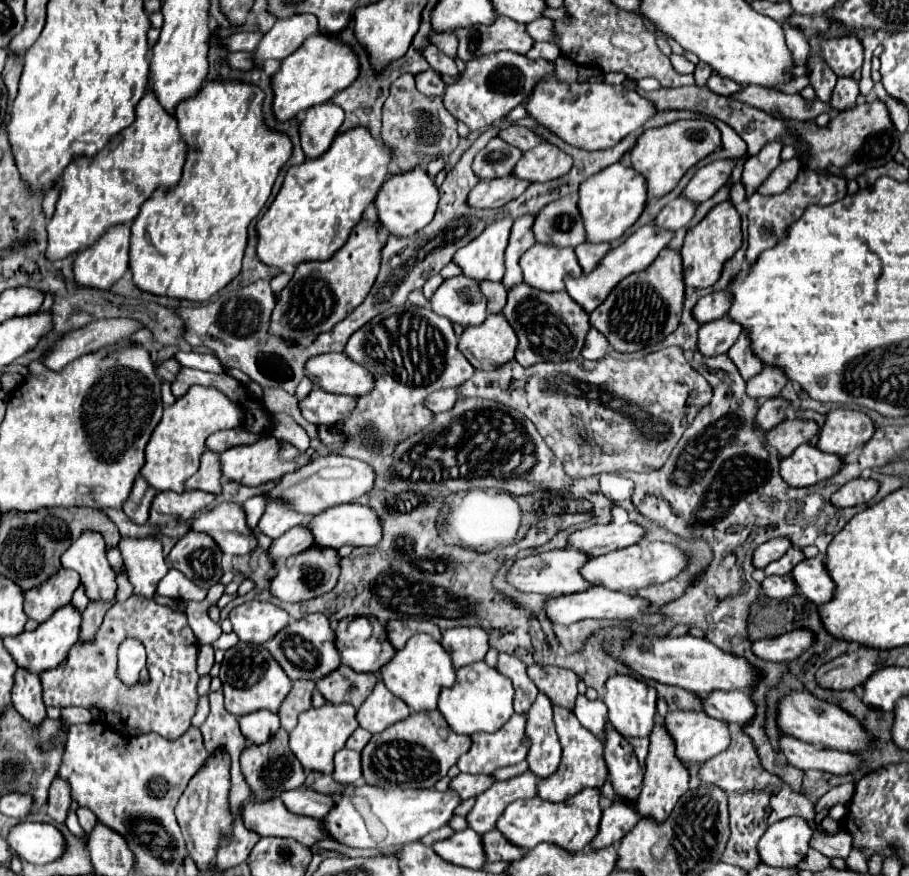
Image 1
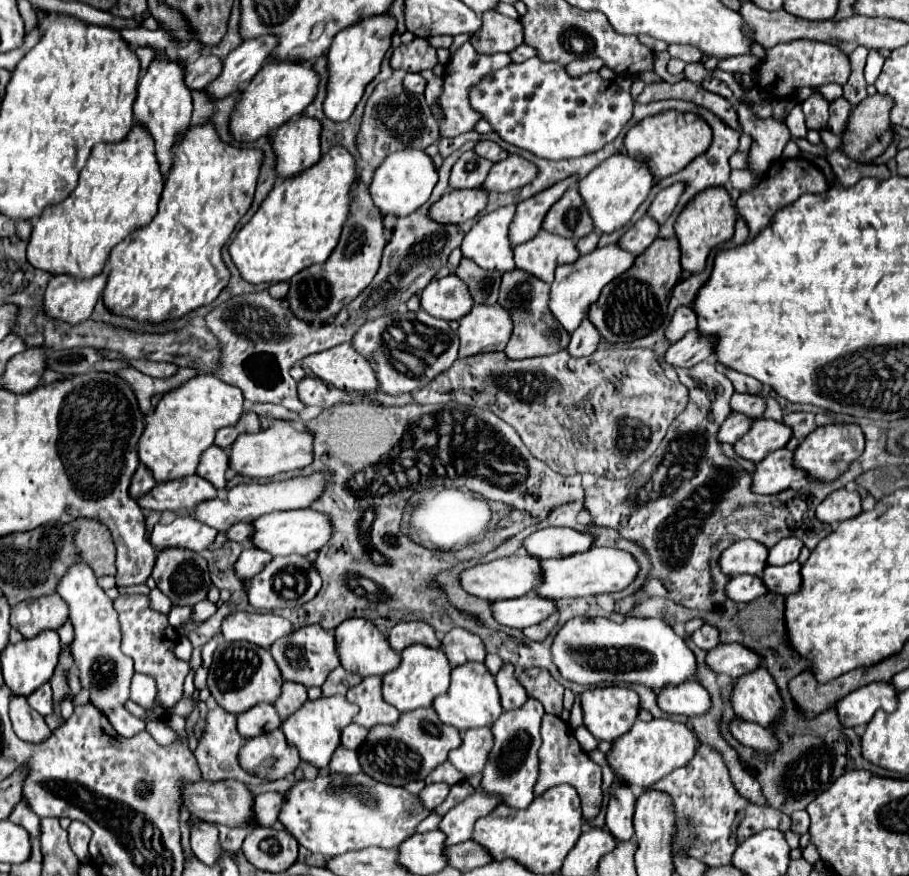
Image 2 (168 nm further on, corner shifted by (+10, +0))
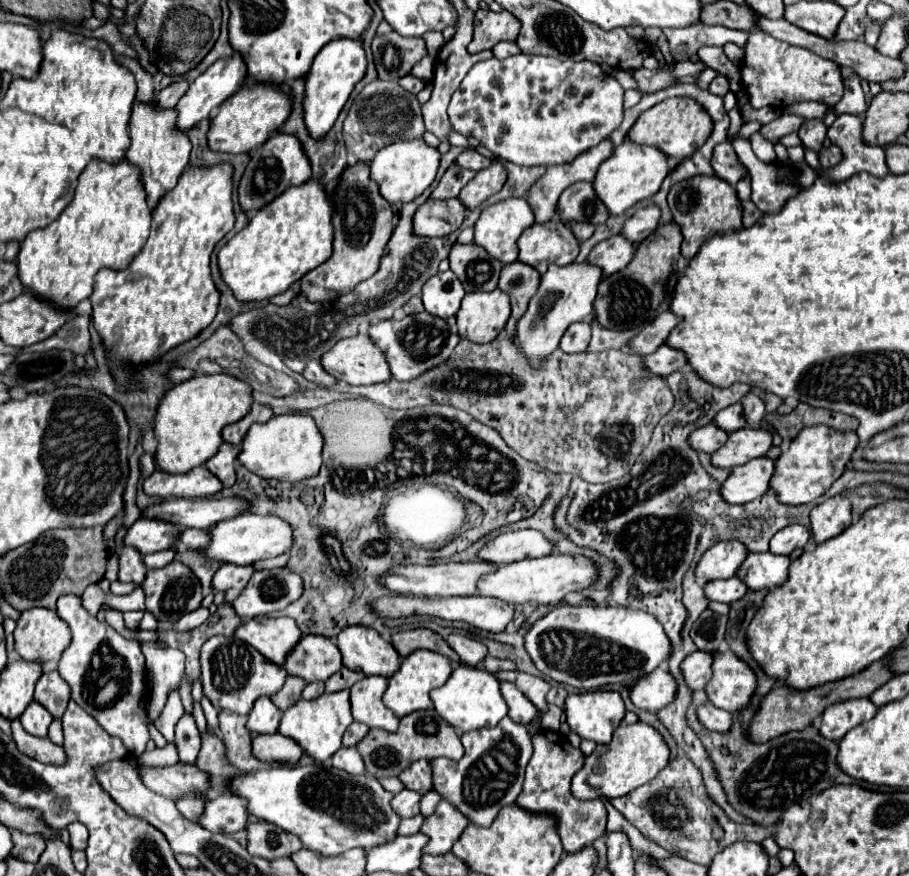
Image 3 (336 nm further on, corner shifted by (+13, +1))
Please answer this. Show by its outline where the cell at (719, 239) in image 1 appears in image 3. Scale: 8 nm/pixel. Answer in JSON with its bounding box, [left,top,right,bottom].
[668,175,742,259]

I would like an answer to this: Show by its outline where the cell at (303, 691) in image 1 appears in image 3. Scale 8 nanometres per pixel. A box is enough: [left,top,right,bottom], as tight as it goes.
[272,675,306,711]

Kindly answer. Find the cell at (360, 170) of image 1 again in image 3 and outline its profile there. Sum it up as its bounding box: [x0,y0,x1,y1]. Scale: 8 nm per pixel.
[218,179,332,301]

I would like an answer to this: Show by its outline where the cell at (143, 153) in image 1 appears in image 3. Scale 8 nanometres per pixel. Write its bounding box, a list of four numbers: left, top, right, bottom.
[18,159,152,309]

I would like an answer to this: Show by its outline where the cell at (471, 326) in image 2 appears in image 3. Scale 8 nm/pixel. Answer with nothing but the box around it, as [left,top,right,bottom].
[458,289,510,343]

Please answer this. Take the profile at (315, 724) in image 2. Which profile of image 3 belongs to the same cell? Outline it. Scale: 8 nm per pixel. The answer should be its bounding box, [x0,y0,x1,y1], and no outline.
[278,689,352,763]

